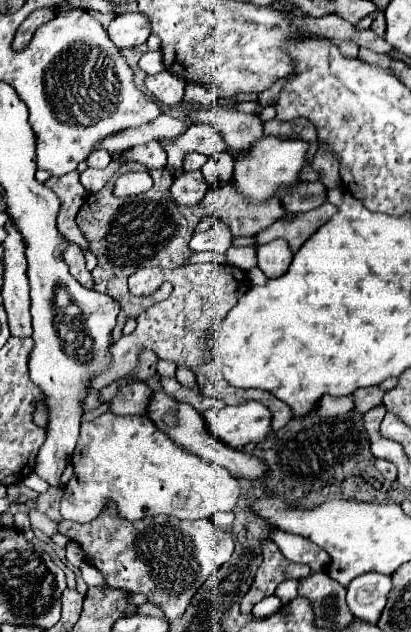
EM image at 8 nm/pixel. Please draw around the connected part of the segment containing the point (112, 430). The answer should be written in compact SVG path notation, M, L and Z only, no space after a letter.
M105 412L91 422L83 422L71 464L75 472L65 486L61 500L61 516L71 522L95 520L107 500L117 502L119 516L127 520L141 520L145 516L157 514L177 516L179 520L213 518L213 514L217 512L231 512L241 496L237 478L233 478L225 468L205 462L177 446L165 432L161 432L153 424L153 420L149 420L149 416L117 416L113 412Z

